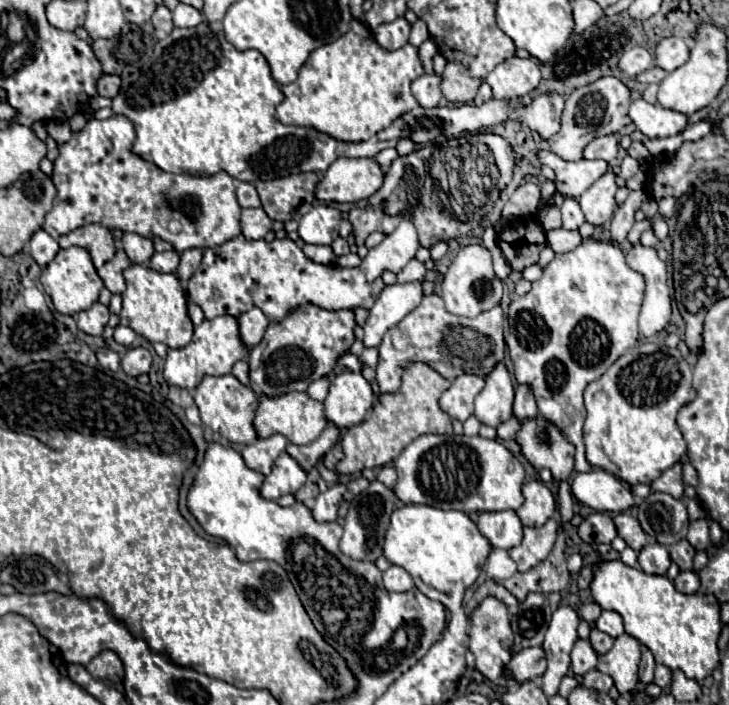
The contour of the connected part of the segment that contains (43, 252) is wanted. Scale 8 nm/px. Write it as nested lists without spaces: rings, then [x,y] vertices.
[[[39,229],[33,237],[31,237],[31,241],[29,241],[29,249],[31,249],[31,257],[39,263],[39,267],[43,269],[43,267],[47,267],[51,261],[53,261],[53,257],[57,255],[57,251],[59,251],[59,243],[49,235],[49,233],[45,233],[43,229]]]

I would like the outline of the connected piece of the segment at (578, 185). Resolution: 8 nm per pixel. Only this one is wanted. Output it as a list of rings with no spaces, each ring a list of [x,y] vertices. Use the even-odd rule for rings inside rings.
[[[537,151],[537,161],[541,165],[549,165],[555,171],[557,191],[573,199],[577,199],[589,185],[593,185],[607,171],[605,161],[565,161],[551,151]]]

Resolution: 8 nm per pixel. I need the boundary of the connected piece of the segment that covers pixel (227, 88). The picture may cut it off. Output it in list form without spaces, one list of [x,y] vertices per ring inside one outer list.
[[[207,23],[191,29],[173,29],[167,39],[159,41],[153,49],[151,63],[141,69],[141,77],[121,77],[123,85],[119,95],[113,99],[113,113],[131,119],[137,131],[137,141],[133,153],[145,161],[155,163],[169,173],[197,173],[215,175],[217,171],[227,171],[233,179],[255,183],[259,179],[277,179],[293,173],[305,171],[325,171],[339,157],[375,157],[381,149],[395,147],[401,137],[409,137],[419,145],[431,143],[443,135],[439,131],[441,119],[449,119],[447,107],[423,109],[417,105],[413,111],[401,115],[391,127],[379,131],[369,141],[345,143],[337,141],[317,129],[309,127],[289,127],[275,119],[275,107],[281,103],[281,85],[269,75],[269,65],[259,51],[247,49],[237,51],[223,35],[223,31],[213,31]]]

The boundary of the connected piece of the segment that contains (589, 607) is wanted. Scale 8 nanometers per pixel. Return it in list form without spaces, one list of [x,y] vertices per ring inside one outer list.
[[[587,603],[581,607],[581,619],[585,619],[587,623],[595,623],[601,615],[601,607],[597,603]]]

